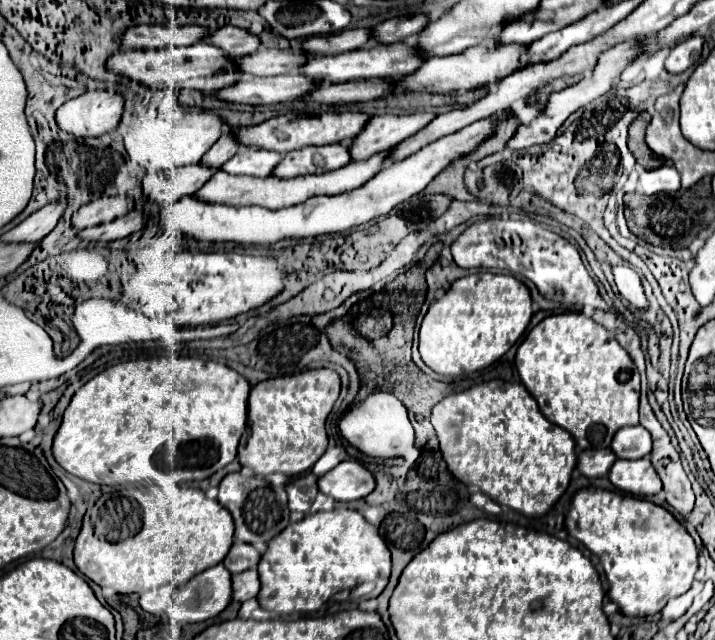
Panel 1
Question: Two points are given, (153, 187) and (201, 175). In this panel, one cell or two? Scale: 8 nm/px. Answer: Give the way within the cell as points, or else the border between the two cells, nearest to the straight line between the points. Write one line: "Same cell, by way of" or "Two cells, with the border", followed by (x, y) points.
Same cell, by way of (177, 184)

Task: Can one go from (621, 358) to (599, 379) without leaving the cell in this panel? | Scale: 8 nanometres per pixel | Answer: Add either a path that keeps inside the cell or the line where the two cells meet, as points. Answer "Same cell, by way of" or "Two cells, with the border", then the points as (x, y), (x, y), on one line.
Same cell, by way of (608, 367)

